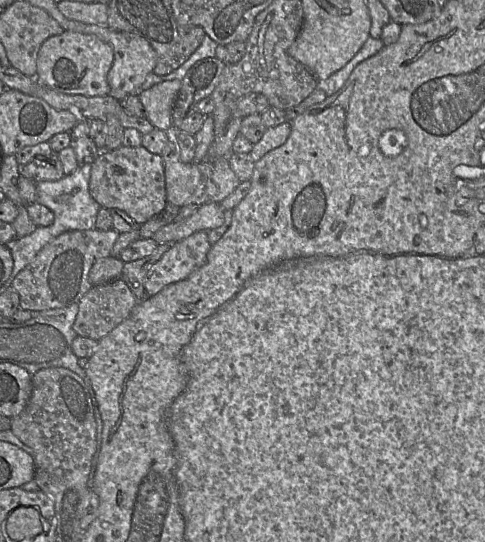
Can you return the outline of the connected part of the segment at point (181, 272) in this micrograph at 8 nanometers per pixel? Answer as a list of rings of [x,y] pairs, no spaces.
[[[198,231],[176,242],[162,257],[147,271],[144,287],[148,296],[154,296],[166,286],[181,281],[203,266],[207,260],[207,254],[211,248],[208,239],[208,231]]]

